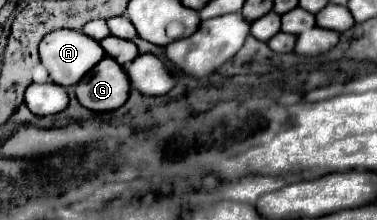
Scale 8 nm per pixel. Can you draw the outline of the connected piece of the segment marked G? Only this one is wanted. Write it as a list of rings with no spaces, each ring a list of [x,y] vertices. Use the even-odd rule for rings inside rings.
[[[104,57],[76,85],[76,97],[82,107],[104,113],[122,107],[130,93],[126,71],[110,57]]]

